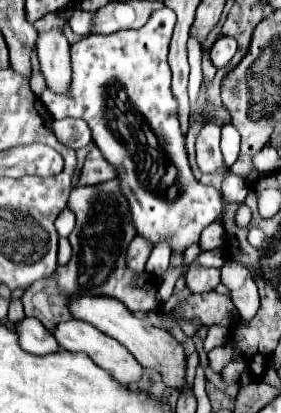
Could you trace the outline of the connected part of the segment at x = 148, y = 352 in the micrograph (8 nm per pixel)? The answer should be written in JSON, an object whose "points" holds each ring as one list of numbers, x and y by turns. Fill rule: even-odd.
{"points":[[87,296,85,298,73,298,69,302,69,308,71,308,75,318,93,324,95,328,99,328,107,336,111,336,117,342,121,342,137,358,137,362,141,366,159,372,163,382,165,382,165,386,175,388,179,392,187,390,187,380,185,380,187,360,185,360,185,352,183,352,183,346,169,334,169,330,151,326,147,320,141,320,141,318,133,316,129,310,125,310,125,306,121,302,117,302,113,298,87,298]]}

